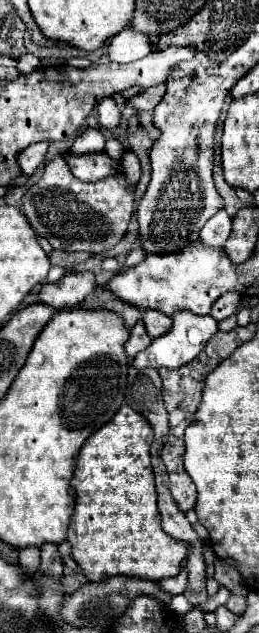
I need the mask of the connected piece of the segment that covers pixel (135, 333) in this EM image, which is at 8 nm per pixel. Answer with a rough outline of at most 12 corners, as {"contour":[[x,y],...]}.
{"contour":[[138,321],[126,343],[128,357],[136,357],[152,343]]}

